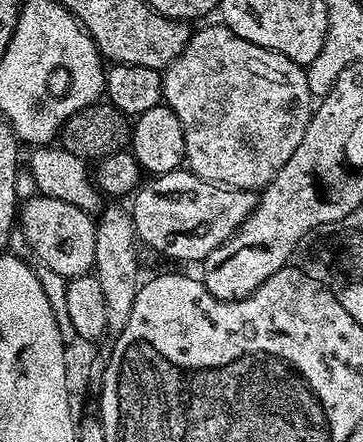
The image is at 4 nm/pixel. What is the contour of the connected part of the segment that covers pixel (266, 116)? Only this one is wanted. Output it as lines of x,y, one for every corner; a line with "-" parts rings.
224,25
201,27
189,36
189,43
171,66
165,68
161,81
164,106
170,107
183,125
185,163
188,170
206,183
219,183
234,191
264,189
299,149
309,116
315,110
315,96
309,91
305,67
271,49
243,41

